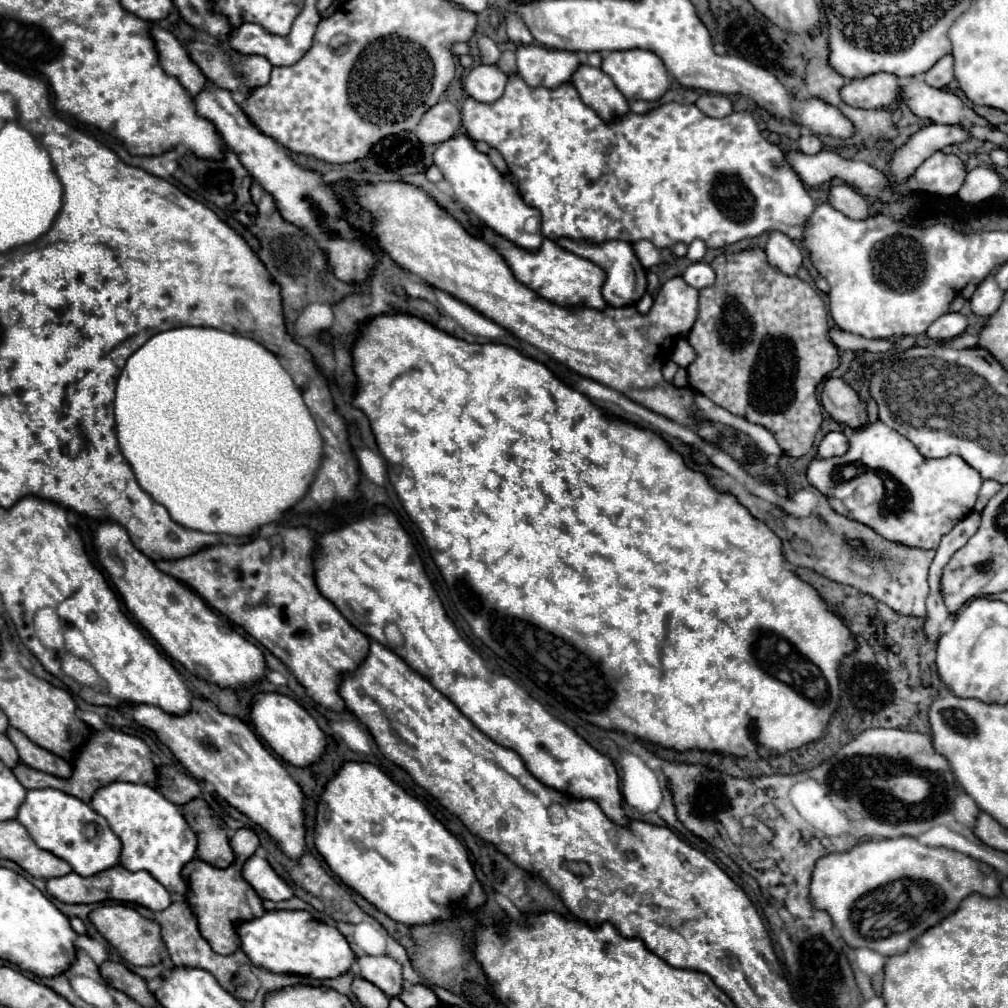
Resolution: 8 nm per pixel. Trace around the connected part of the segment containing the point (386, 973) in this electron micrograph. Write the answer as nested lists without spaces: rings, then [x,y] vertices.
[[[362,956],[358,958],[362,978],[378,986],[386,996],[398,998],[404,988],[402,966],[390,956]]]

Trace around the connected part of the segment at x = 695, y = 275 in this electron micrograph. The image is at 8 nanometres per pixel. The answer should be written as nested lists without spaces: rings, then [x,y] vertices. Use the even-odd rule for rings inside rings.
[[[694,262],[686,268],[686,272],[682,274],[682,278],[686,280],[686,284],[690,284],[692,288],[706,288],[706,286],[712,286],[714,280],[716,280],[716,274],[714,270],[706,264],[706,262]]]

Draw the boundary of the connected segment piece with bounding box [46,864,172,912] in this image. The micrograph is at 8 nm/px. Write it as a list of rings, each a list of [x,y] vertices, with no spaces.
[[[120,864],[110,870],[100,872],[96,876],[90,876],[90,878],[78,876],[76,872],[70,872],[60,878],[50,878],[46,884],[46,890],[50,896],[54,896],[56,900],[66,902],[66,904],[96,904],[96,902],[116,900],[116,902],[126,902],[126,904],[138,904],[138,906],[150,908],[154,912],[166,910],[172,904],[168,890],[158,880],[154,880],[148,872],[144,872],[144,870],[142,872],[128,872]]]

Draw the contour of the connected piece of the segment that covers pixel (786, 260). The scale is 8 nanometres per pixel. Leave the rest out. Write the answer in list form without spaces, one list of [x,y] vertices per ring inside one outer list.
[[[770,232],[768,244],[766,244],[766,256],[768,256],[768,262],[780,272],[784,272],[786,276],[796,276],[802,266],[800,246],[782,232]]]

